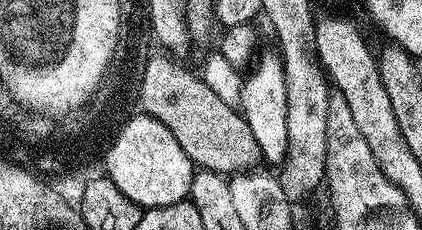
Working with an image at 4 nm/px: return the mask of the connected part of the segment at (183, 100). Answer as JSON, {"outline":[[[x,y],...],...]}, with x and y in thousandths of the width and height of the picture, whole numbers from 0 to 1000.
{"outline":[[[358,235],[346,274],[325,422],[325,443],[336,448],[334,478],[403,570],[427,622],[427,648],[445,665],[462,730],[514,743],[533,765],[609,730],[621,691],[621,652],[616,630],[607,630],[597,561],[588,561],[578,504],[557,470],[531,457],[531,439],[493,387],[479,339],[412,261],[419,252],[382,235]]]}

